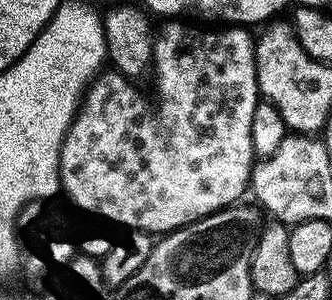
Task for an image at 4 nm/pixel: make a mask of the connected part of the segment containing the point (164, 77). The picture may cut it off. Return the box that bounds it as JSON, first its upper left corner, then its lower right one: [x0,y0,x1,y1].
[60,21,262,237]

